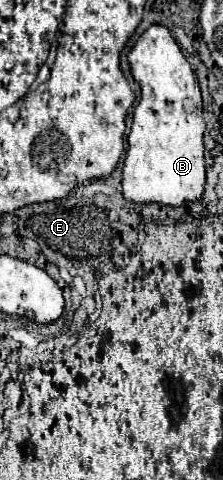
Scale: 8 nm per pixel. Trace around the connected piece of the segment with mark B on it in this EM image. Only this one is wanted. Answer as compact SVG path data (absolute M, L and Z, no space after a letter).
M151 25L133 45L127 55L131 75L141 87L141 99L133 111L133 125L127 137L127 153L123 165L123 197L133 203L157 203L169 207L181 207L183 203L197 201L203 195L205 185L205 161L203 161L203 109L201 91L195 75L175 43L171 31L163 25Z

